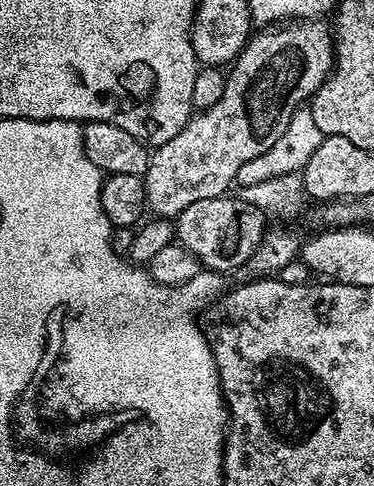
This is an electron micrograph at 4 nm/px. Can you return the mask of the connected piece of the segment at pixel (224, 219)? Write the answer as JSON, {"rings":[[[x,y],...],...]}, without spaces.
{"rings":[[[231,197],[196,200],[173,222],[178,245],[186,248],[198,260],[200,267],[224,276],[230,275],[230,270],[235,270],[238,266],[246,267],[253,255],[261,249],[265,238],[265,214],[257,207],[250,206],[241,197]]]}

